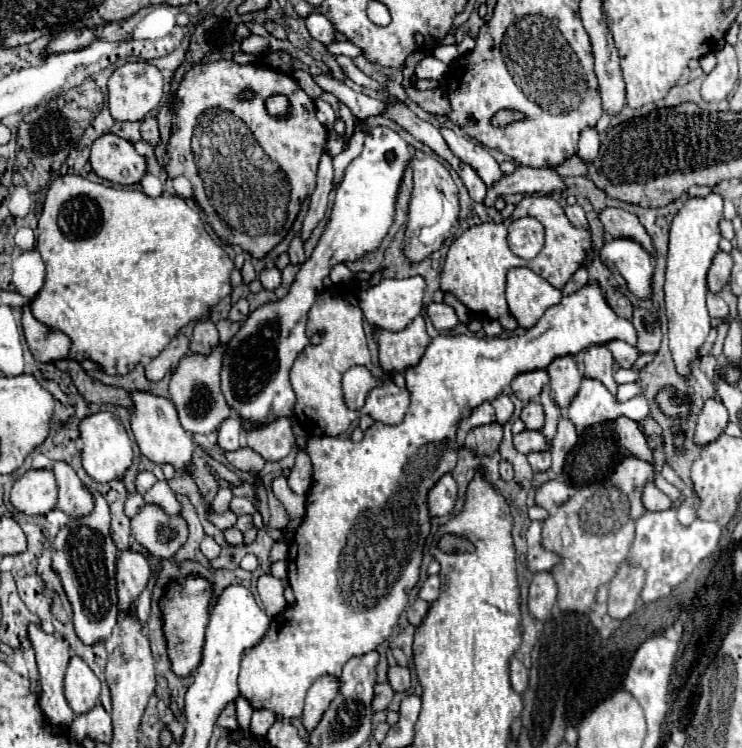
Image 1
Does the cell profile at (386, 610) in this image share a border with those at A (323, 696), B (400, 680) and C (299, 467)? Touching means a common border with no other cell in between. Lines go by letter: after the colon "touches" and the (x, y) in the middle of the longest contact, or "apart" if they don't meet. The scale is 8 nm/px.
A: touches (309, 689)
B: apart
C: touches (311, 470)

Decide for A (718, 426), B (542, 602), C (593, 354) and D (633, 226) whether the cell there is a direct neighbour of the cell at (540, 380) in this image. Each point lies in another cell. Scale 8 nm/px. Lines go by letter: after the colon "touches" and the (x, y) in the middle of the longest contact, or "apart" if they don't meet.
A: apart
B: apart
C: apart
D: apart

